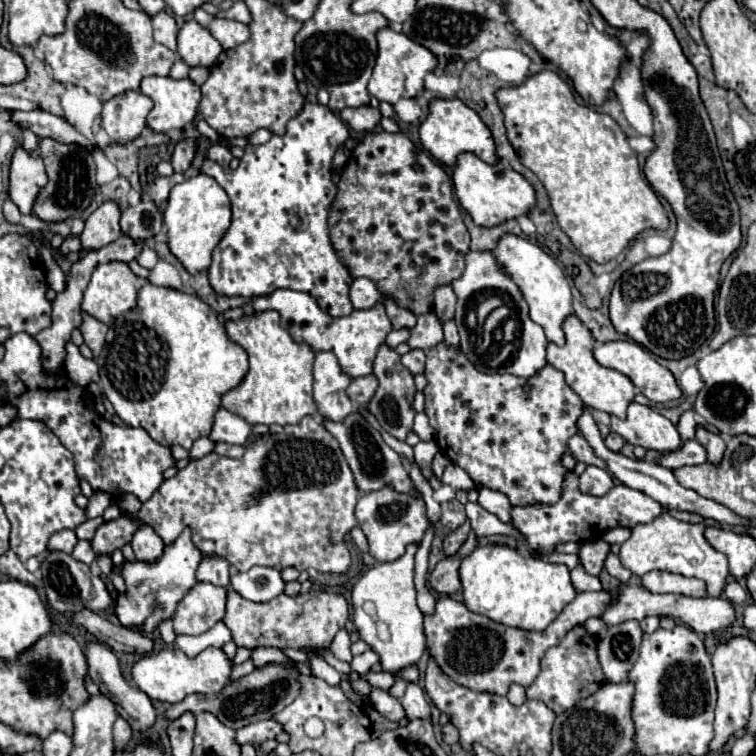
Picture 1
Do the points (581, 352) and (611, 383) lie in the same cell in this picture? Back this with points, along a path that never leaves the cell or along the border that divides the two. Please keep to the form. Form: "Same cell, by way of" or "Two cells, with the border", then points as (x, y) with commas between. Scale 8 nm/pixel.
Same cell, by way of (594, 371)

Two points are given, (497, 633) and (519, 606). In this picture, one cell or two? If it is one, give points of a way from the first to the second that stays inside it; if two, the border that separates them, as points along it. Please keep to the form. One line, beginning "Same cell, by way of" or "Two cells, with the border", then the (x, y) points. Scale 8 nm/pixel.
Two cells, with the border (468, 607), (472, 612), (487, 616), (494, 620), (494, 622), (504, 624), (504, 626), (538, 632), (545, 630), (558, 616)

